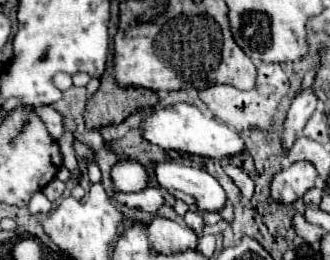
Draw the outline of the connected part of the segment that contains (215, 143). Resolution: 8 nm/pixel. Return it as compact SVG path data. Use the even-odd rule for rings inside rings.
M174 104L164 110L152 110L142 130L148 142L164 150L178 150L178 152L186 152L202 158L228 158L246 150L242 136L234 128L230 128L228 124L216 122L214 118L208 118L196 106L190 106L190 104Z

